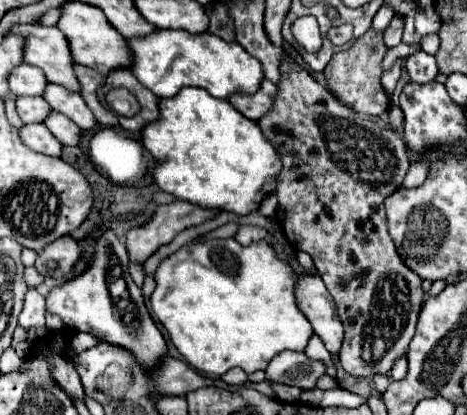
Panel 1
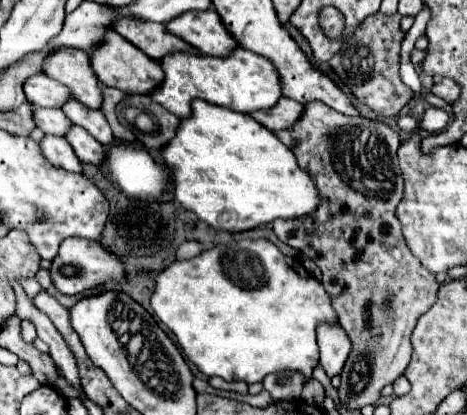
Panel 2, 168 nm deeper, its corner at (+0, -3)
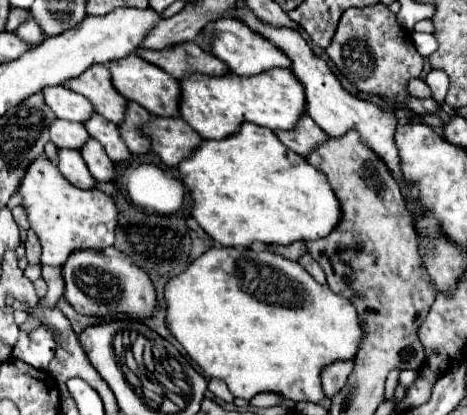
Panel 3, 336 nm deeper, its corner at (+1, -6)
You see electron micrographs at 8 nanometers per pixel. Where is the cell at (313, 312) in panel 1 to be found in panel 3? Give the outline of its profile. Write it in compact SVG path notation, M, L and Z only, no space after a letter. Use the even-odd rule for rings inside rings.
M340 361L326 367L326 371L322 373L322 389L328 399L332 399L332 395L336 395L344 387L344 383L348 381L348 375L352 373L352 367L354 363L350 361Z

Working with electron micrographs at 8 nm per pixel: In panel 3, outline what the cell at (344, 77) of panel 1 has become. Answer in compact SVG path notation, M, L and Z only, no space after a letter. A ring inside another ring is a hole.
M384 3L344 11L326 53L356 89L394 101L402 101L408 95L406 81L420 77L424 67L424 59L414 49L410 33L396 21L396 15Z

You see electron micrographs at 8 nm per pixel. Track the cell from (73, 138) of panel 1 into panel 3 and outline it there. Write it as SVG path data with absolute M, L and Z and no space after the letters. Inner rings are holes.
M88 139L82 147L82 157L96 181L114 181L116 179L116 165L106 155L104 147L96 139Z

